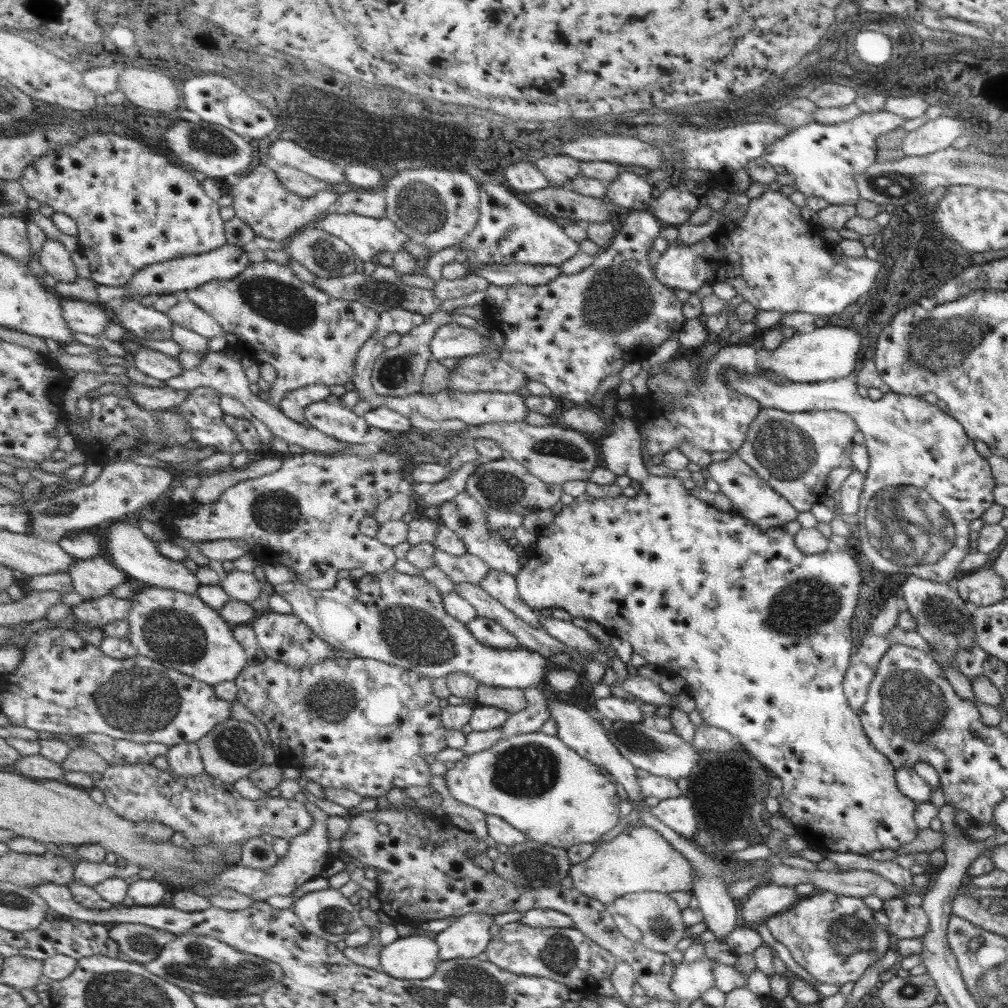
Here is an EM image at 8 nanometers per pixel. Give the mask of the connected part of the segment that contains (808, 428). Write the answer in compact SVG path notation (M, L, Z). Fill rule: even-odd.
M760 406L758 416L747 430L746 442L735 452L764 479L772 490L784 497L797 511L805 512L815 502L821 502L827 492L827 480L832 470L849 470L853 466L850 455L844 451L846 444L853 443L852 437L858 430L854 419L836 410L814 412L784 412L777 408Z

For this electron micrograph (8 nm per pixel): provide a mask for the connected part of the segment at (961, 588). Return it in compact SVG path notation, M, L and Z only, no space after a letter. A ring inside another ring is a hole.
M992 568L977 569L954 582L954 589L960 594L960 598L976 608L1004 600L1006 587L1004 579Z

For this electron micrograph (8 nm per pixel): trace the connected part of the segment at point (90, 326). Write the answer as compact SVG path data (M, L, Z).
M62 298L63 316L67 318L67 323L71 325L74 333L84 332L97 336L104 333L108 322L112 322L106 312L103 312L103 306L90 303L89 301Z

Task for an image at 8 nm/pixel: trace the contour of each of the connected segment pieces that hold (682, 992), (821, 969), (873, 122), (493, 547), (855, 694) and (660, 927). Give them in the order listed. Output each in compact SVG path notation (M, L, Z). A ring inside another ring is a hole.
M704 957L695 961L683 961L678 965L678 971L672 988L682 1000L701 999L710 989L716 986L715 961Z
M815 890L787 911L769 916L765 923L774 940L782 942L794 961L808 971L818 982L844 986L858 979L869 966L880 962L890 948L893 938L886 927L876 922L874 913L861 898Z
M892 111L860 113L852 120L839 123L812 123L792 129L780 140L775 140L761 156L774 166L783 166L791 174L796 191L807 197L814 195L827 200L830 205L855 205L861 196L856 176L864 174L868 166L877 161L875 140L880 134L892 132L906 124L906 118Z
M467 491L456 496L454 500L443 504L435 512L435 515L440 522L448 525L454 532L458 533L458 536L466 542L470 554L480 556L492 569L508 572L517 577L525 565L530 562L530 560L526 560L523 553L514 551L514 547L510 546L510 542L492 527L487 508Z
M853 661L848 667L842 686L848 704L853 710L859 710L866 703L867 688L870 686L874 674L874 667L868 667L866 663Z
M648 891L626 894L622 898L618 898L611 905L614 913L622 914L630 919L632 924L638 925L644 931L644 938L641 942L644 943L650 950L663 952L668 954L672 950L676 950L676 946L688 936L686 934L686 924L682 918L682 910L676 898L669 896L669 893Z

